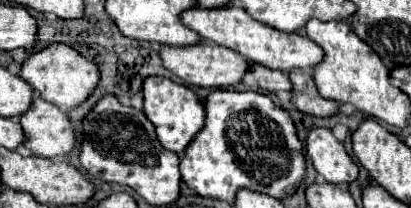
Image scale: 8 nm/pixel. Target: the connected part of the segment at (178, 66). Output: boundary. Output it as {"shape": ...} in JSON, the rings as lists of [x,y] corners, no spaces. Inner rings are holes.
{"shape":[[[200,42],[198,46],[186,46],[186,48],[166,46],[160,52],[160,58],[172,74],[182,78],[190,86],[202,86],[202,88],[228,90],[230,86],[240,84],[244,74],[250,70],[250,62],[244,56],[240,56],[234,50],[228,50],[228,48],[224,50],[224,46],[214,46],[210,42]]]}

